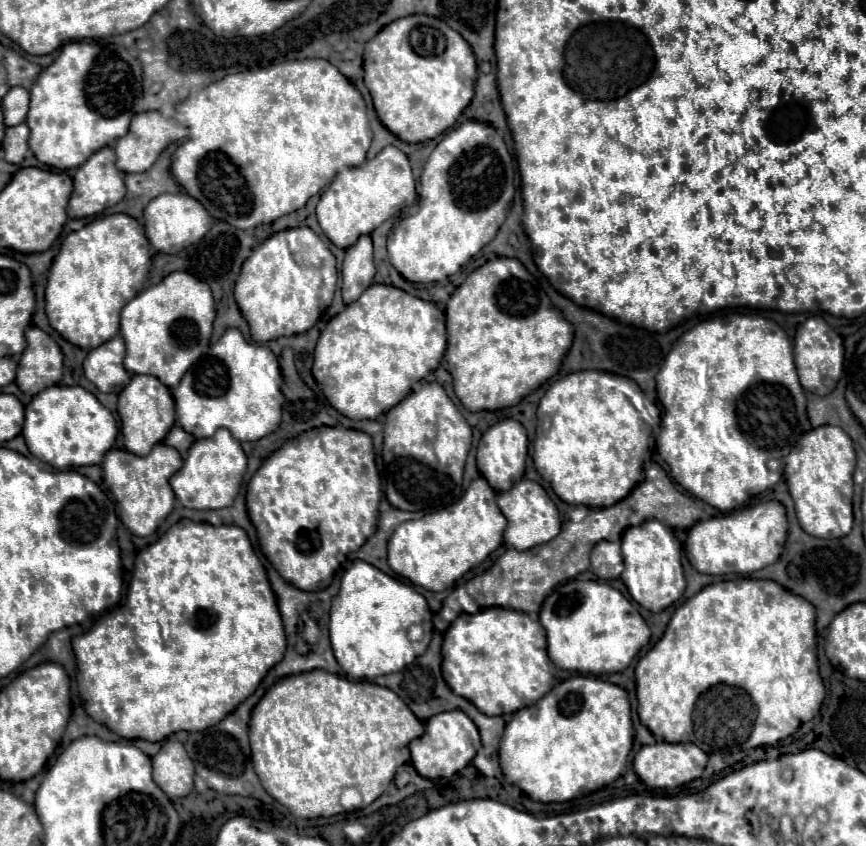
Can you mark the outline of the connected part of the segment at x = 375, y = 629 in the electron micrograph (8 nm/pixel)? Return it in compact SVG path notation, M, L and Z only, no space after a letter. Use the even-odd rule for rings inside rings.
M355 560L343 574L339 594L333 598L331 606L329 636L333 654L349 678L373 680L383 674L399 672L427 650L431 632L431 610L427 600L413 586L387 576L363 560ZM413 624L425 630L421 642L407 638L407 628Z

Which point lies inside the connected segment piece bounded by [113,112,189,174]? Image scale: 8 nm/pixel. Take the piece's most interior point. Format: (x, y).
(150, 132)

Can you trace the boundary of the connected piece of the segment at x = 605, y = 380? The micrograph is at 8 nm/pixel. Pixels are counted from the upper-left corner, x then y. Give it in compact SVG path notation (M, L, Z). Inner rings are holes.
M581 370L567 374L553 382L537 408L537 436L533 444L533 462L543 480L547 480L553 492L567 504L585 504L591 508L607 508L623 500L637 482L643 480L643 460L653 429L661 421L657 404L648 399L630 378Z

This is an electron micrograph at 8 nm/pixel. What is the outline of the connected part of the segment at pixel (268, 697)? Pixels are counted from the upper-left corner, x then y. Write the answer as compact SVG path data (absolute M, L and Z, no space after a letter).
M315 670L279 680L253 708L249 722L251 762L265 792L291 814L299 818L329 818L362 809L379 798L391 784L397 768L409 762L409 742L423 732L423 722L415 718L393 690Z

